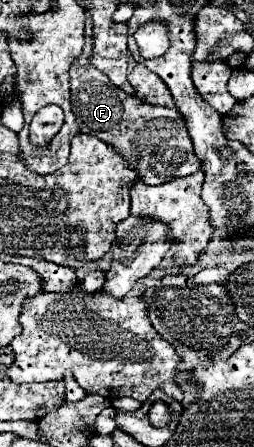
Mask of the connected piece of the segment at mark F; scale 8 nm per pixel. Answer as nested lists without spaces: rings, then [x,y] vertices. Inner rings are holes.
[[[91,25],[85,27],[85,45],[81,55],[71,65],[71,111],[79,125],[79,131],[85,135],[95,135],[107,145],[115,147],[117,153],[125,159],[129,169],[137,171],[137,179],[147,185],[159,185],[175,177],[187,177],[201,169],[201,161],[193,155],[191,139],[185,131],[185,121],[177,109],[157,107],[141,103],[135,95],[123,93],[119,87],[113,87],[109,79],[93,69],[89,55],[93,51]]]

